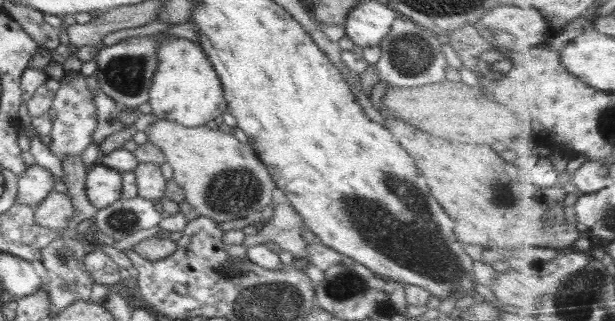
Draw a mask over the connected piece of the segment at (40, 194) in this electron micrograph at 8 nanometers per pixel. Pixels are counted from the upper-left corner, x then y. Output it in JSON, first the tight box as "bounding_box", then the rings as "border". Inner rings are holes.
{"bounding_box":[16,164,54,206],"border":[[[33,164],[18,175],[16,201],[23,205],[36,206],[54,189],[54,176],[45,167]]]}

